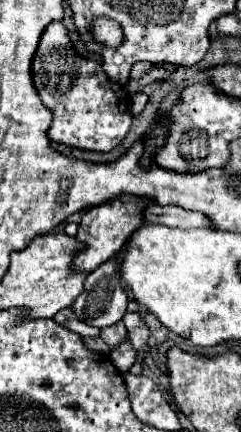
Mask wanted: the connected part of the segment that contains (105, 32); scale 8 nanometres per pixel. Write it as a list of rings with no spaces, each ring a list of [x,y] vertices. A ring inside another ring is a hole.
[[[97,18],[93,24],[93,36],[97,42],[105,46],[119,46],[121,44],[121,26],[117,22],[111,22],[109,18]]]

